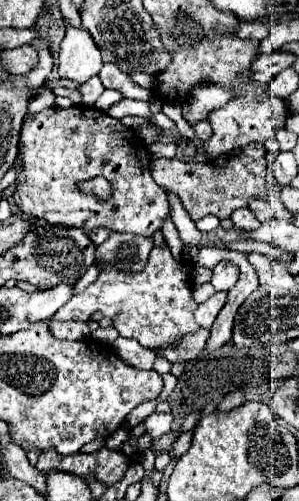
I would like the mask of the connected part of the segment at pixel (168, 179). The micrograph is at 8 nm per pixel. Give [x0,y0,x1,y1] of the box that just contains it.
[152,143,270,221]

